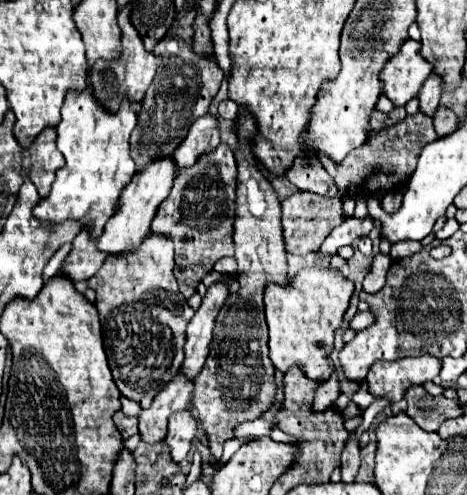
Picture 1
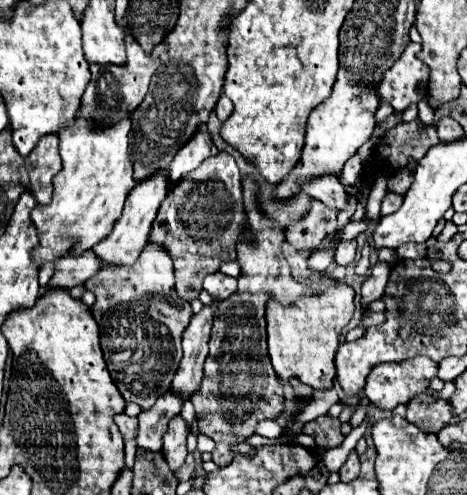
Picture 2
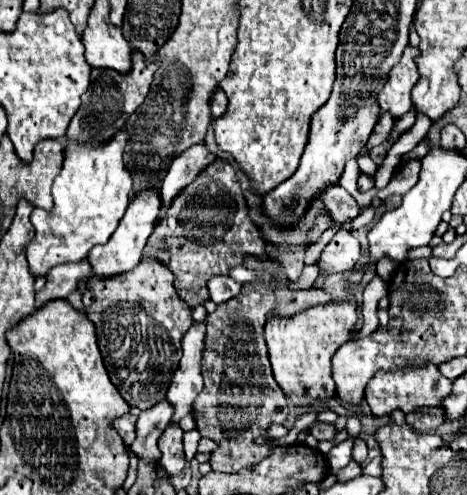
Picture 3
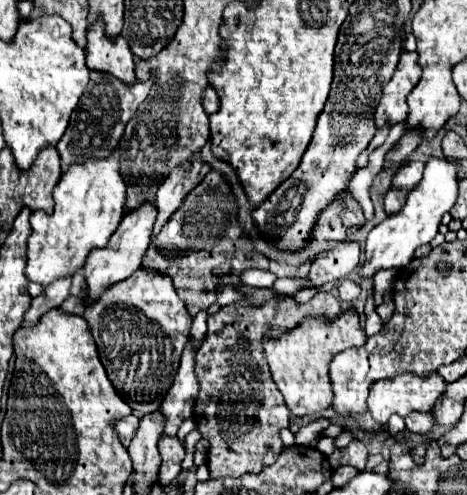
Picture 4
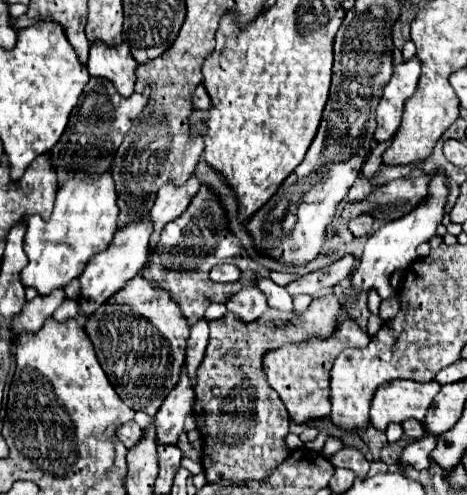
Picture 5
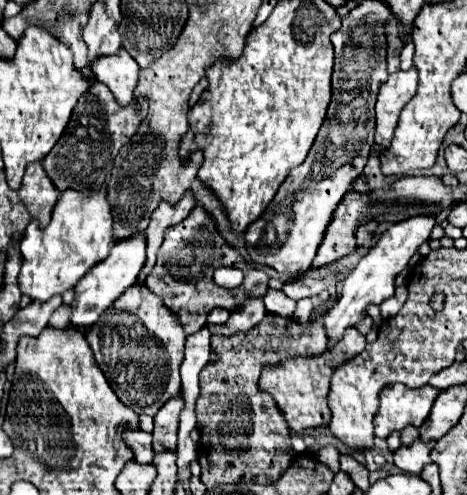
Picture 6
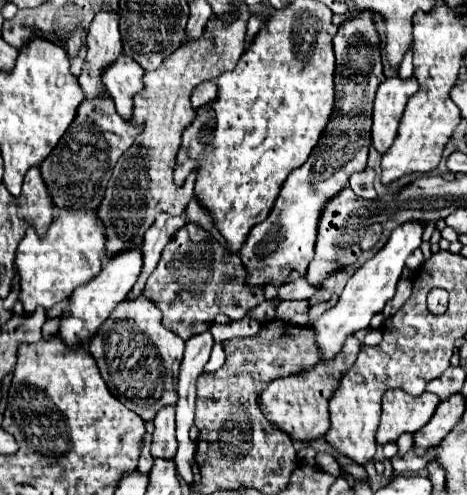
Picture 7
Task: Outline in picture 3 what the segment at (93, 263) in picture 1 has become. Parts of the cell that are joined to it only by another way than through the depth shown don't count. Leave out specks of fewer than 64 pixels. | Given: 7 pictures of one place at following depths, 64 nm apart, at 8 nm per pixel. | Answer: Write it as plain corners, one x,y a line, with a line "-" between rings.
82,260
80,264
60,264
52,268
52,272
46,278
46,286
36,294
36,310
50,300
64,300
72,290
76,290
78,280
90,274
92,268
88,260

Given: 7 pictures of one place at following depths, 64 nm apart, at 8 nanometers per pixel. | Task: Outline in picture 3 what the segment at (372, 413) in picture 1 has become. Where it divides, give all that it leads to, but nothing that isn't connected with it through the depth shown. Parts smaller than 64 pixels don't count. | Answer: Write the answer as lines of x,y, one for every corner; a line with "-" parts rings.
357,437
347,438
338,445
334,446
326,455
328,468
332,474
344,468
351,460
352,446

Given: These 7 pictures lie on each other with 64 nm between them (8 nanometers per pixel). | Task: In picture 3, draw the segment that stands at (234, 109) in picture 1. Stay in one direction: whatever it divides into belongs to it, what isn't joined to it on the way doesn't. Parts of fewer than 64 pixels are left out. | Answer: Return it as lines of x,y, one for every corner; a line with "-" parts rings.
222,90
212,92
212,100
210,100
210,112
212,112
212,116
214,118
222,116
224,108
226,108
226,94

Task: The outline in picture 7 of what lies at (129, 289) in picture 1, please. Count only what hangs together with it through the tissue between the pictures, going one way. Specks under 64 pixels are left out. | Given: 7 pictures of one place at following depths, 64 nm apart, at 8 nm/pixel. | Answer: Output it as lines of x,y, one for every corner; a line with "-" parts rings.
140,296
118,304
106,324
102,324
98,336
88,344
88,352
96,360
112,396
142,416
144,422
152,420
160,408
176,406
176,376
184,340
164,328
160,310
148,298

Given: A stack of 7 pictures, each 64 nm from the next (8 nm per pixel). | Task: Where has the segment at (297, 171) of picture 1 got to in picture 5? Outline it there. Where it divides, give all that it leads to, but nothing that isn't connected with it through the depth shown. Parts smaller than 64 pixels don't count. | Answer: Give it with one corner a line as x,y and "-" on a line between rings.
358,216
350,222
350,232
354,234
354,238
368,236
372,232
372,224
374,224
372,216

